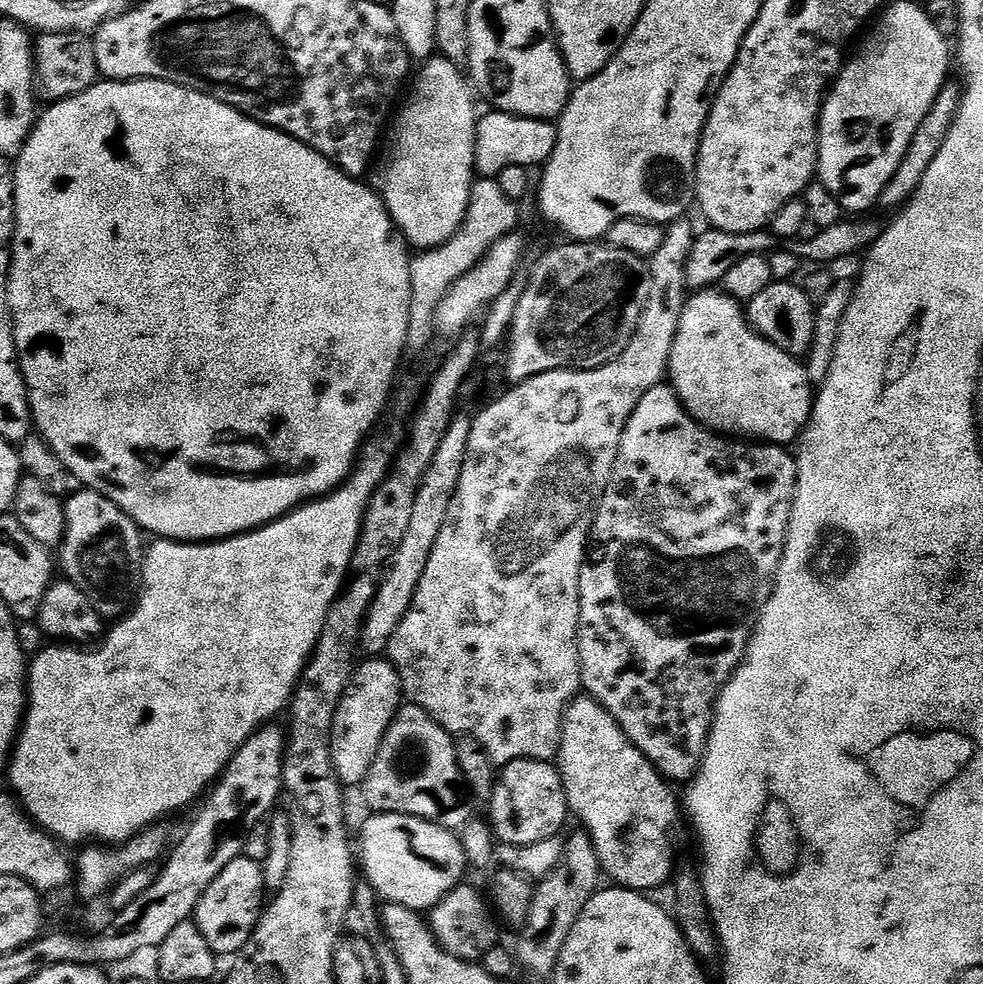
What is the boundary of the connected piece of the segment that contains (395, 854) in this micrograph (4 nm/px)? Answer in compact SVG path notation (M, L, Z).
M382 812L369 817L360 832L358 856L363 871L364 868L368 871L369 882L388 895L391 903L423 913L435 908L465 883L468 852L453 829L435 824L433 820L397 812Z

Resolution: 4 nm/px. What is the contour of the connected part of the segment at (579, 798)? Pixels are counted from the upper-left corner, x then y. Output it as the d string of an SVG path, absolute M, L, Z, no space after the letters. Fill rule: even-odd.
M577 695L576 699L568 706L567 712L564 714L564 733L560 739L560 755L558 757L558 767L560 770L560 777L564 783L564 792L568 795L568 807L571 815L576 816L585 824L587 835L592 841L592 845L596 848L596 856L600 860L600 867L605 873L608 872L613 876L617 885L633 889L641 894L651 893L653 890L663 888L670 880L673 879L676 868L676 844L672 841L672 831L676 828L676 819L679 818L680 812L676 809L676 796L671 792L669 781L665 780L660 775L659 770L648 761L644 756L642 750L635 747L631 740L623 730L620 729L620 724L612 715L604 709L604 707L595 700L595 698L587 695Z

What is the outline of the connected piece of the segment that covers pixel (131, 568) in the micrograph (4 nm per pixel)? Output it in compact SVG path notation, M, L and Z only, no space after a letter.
M77 490L67 497L64 514L66 534L58 546L59 571L90 598L105 621L127 616L142 587L146 555L142 529L110 498L91 490Z

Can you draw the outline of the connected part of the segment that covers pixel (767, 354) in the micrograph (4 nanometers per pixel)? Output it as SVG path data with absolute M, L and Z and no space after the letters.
M700 290L687 297L666 376L669 381L672 379L670 387L684 409L705 428L728 438L788 446L803 433L812 417L814 385L808 378L807 367L759 336L749 324L741 301L723 290Z

